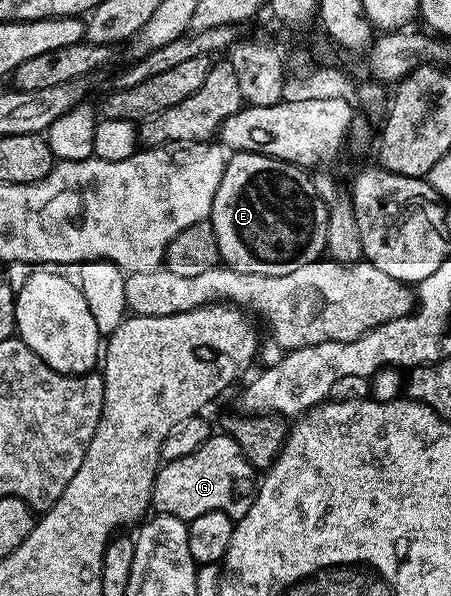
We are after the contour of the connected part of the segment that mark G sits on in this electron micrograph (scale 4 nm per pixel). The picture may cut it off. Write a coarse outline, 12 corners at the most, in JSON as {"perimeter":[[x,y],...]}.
{"perimeter":[[229,435],[168,460],[151,508],[188,522],[238,518],[257,469]]}

